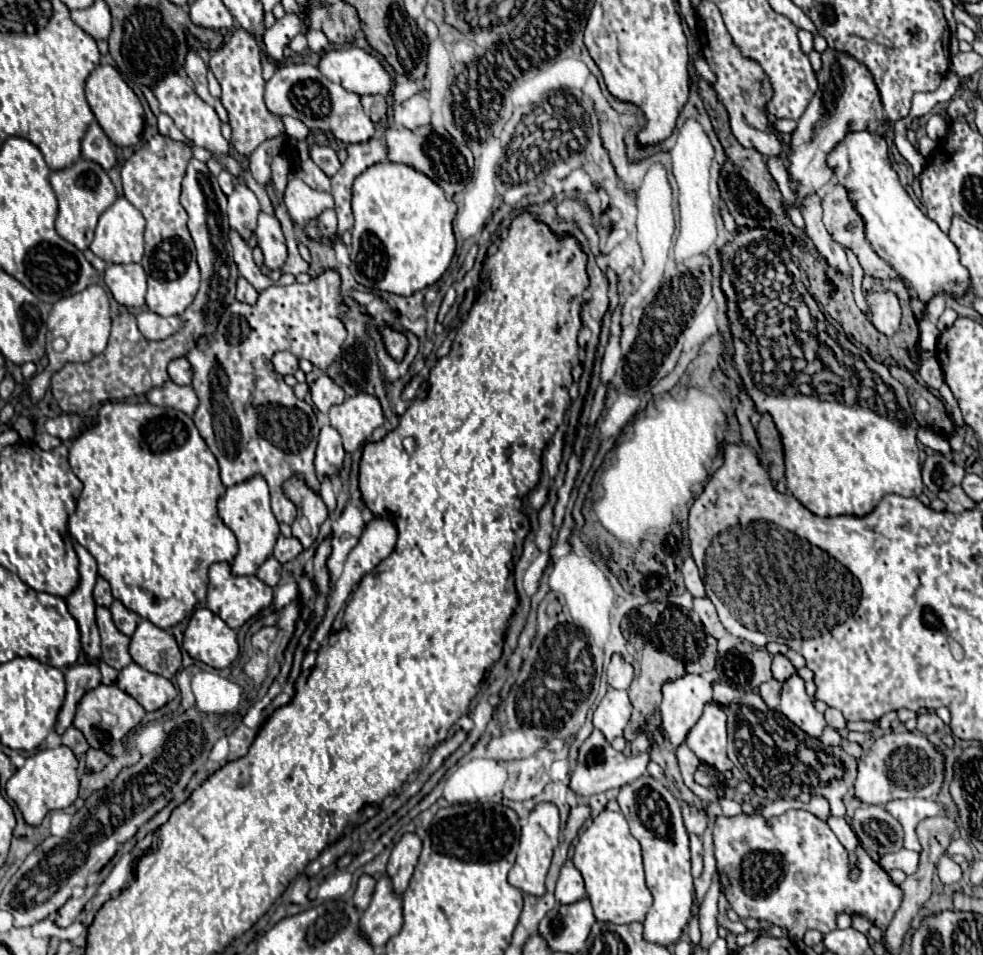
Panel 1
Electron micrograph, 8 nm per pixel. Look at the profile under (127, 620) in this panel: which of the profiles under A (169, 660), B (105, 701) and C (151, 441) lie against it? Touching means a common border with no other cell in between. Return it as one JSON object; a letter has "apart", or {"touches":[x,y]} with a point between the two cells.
{"A":{"touches":[136,627]},"B":"apart","C":{"touches":[127,608]}}

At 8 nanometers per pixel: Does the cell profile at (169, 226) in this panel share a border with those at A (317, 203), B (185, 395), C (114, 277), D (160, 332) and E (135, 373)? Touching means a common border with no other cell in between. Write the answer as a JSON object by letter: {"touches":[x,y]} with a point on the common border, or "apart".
{"A":"apart","B":"apart","C":{"touches":[146,282]},"D":{"touches":[161,315]},"E":{"touches":[190,236]}}

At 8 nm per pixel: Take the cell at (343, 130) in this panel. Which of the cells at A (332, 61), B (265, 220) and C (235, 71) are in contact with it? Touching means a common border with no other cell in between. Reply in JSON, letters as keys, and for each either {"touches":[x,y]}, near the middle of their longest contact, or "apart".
{"A":{"touches":[337,82]},"B":"apart","C":{"touches":[265,104]}}

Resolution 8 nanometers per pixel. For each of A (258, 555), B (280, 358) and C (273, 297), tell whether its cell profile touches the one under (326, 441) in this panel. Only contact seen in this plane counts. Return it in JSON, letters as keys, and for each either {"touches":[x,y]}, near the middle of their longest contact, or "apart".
{"A":"apart","B":"apart","C":{"touches":[314,455]}}

